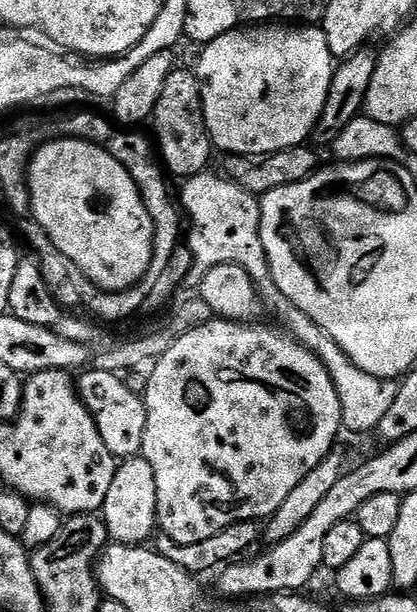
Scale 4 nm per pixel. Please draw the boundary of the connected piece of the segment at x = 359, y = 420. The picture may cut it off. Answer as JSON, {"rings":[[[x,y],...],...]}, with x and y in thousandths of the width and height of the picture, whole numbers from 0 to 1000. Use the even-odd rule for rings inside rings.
{"rings":[[[492,281],[465,284],[456,291],[439,292],[441,304],[427,310],[427,330],[434,338],[460,355],[460,371],[446,376],[446,400],[460,412],[460,436],[451,446],[453,456],[475,464],[494,451],[494,444],[516,435],[568,435],[580,438],[600,451],[600,458],[614,467],[621,492],[674,526],[669,531],[710,557],[722,559],[791,608],[791,621],[801,621],[801,641],[811,641],[811,660],[815,662],[815,693],[827,704],[844,709],[892,709],[902,696],[926,680],[935,660],[945,660],[952,626],[928,618],[887,614],[887,608],[868,608],[811,560],[801,549],[789,549],[775,536],[763,536],[734,510],[724,510],[657,464],[652,448],[643,441],[638,425],[638,405],[628,405],[628,386],[624,384],[624,351],[607,346],[616,335],[616,319],[602,317],[590,307],[559,297],[535,283]],[[532,332],[566,337],[576,343],[544,343]]]}

